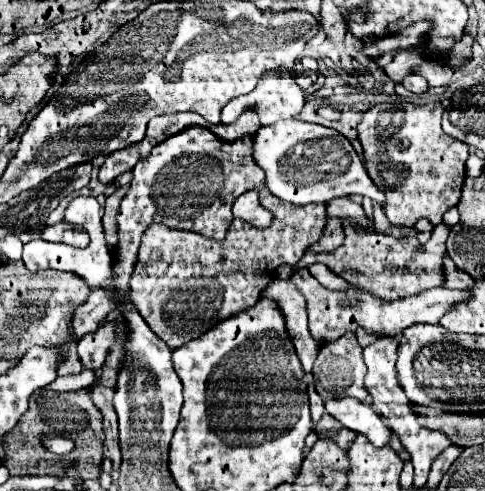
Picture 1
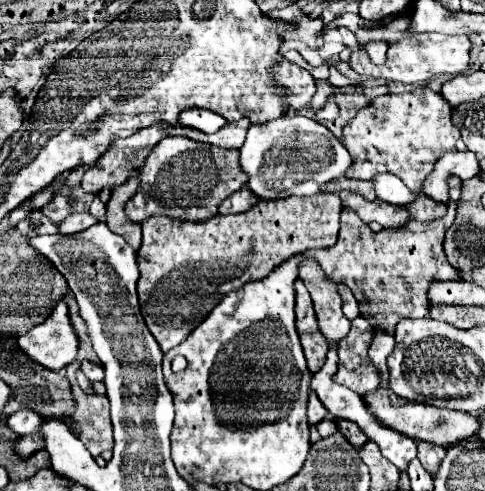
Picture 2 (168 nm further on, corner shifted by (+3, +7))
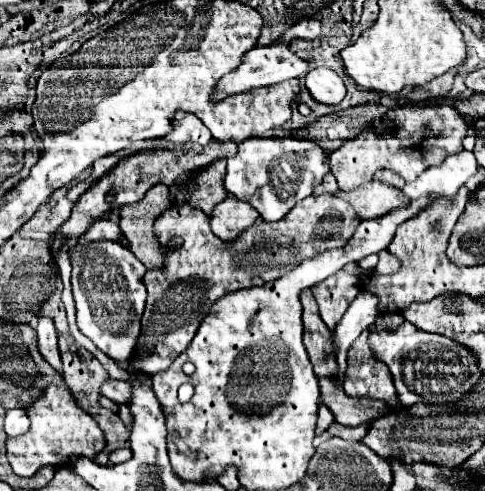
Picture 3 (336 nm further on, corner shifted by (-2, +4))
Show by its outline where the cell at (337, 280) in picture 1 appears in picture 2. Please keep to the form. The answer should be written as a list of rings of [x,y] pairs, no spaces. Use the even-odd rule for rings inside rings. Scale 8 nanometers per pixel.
[[[338,284],[338,292],[343,300],[342,310],[348,319],[353,320],[360,315],[358,303],[351,290],[344,284]]]

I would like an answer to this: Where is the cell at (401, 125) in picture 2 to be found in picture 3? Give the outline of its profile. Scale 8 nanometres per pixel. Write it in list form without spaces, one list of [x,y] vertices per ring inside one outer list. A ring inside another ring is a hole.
[[[423,106],[423,108],[399,108],[399,110],[391,110],[387,116],[393,124],[395,130],[389,132],[385,130],[383,134],[377,134],[375,130],[365,130],[361,136],[347,140],[339,150],[335,150],[329,156],[329,164],[331,164],[331,172],[339,182],[339,190],[353,190],[363,182],[373,180],[373,174],[381,168],[387,168],[391,172],[397,172],[399,176],[403,176],[407,182],[413,182],[423,170],[427,170],[429,166],[437,166],[441,164],[449,154],[457,154],[463,150],[463,138],[467,136],[467,124],[465,120],[459,116],[459,112],[453,110],[453,106]]]

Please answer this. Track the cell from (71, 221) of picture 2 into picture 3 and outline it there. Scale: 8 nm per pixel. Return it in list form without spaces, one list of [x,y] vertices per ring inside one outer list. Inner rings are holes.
[[[101,218],[97,220],[87,234],[81,236],[83,244],[93,244],[93,242],[101,242],[101,240],[113,240],[113,242],[123,242],[123,232],[119,228],[119,224],[111,222],[109,218]]]

